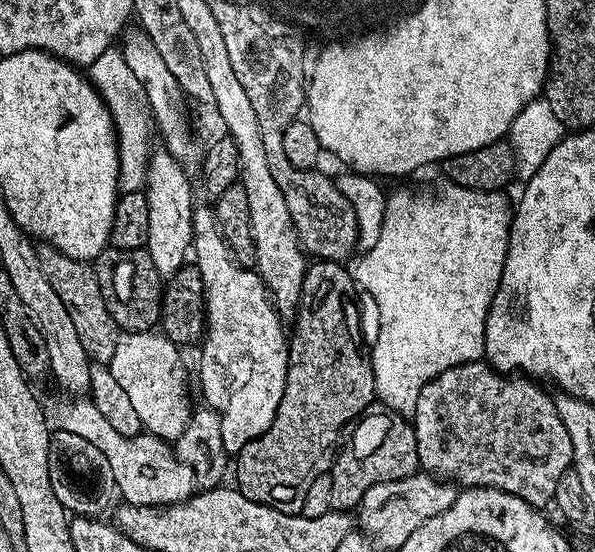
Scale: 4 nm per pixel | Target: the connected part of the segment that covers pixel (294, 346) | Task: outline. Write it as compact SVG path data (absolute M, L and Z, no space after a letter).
M313 261L306 266L301 303L297 307L295 320L297 332L294 335L292 332L287 339L289 368L283 401L279 401L275 421L271 421L268 429L235 455L235 486L251 501L285 511L288 515L300 513L303 501L307 501L307 489L311 489L315 477L326 474L333 466L335 452L339 447L337 434L341 430L344 432L374 406L377 382L373 360L367 350L367 343L361 340L361 315L352 299L352 295L358 294L358 291L350 268L345 268L340 262Z

